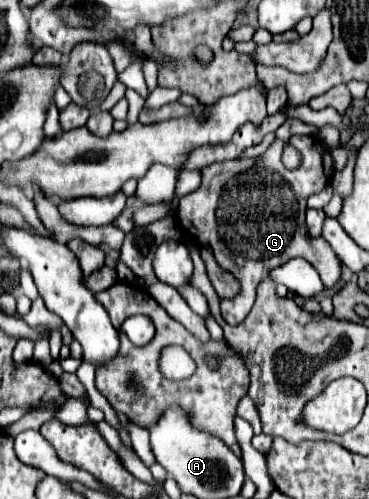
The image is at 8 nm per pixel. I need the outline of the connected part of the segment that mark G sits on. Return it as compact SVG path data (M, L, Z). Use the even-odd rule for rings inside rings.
M292 135L288 143L294 145L296 151L302 155L300 167L296 167L296 169L286 169L284 167L284 163L282 163L284 141L276 139L270 145L270 159L254 159L254 163L250 163L248 171L240 171L240 175L236 175L236 177L242 177L242 179L208 179L207 175L213 175L212 177L214 177L214 174L226 172L225 167L222 167L221 163L218 162L202 168L202 183L200 187L194 193L182 197L180 203L178 203L176 219L178 219L180 229L186 235L190 235L194 241L198 241L200 245L212 247L214 257L220 263L220 267L224 271L230 271L242 283L242 289L240 289L240 293L234 299L220 303L222 317L230 325L242 323L242 319L250 313L250 307L254 303L254 289L258 287L258 283L262 279L266 279L268 273L274 267L286 263L288 259L294 259L294 257L306 259L320 273L320 279L322 279L326 289L336 287L336 283L340 279L340 261L338 261L336 253L332 251L332 247L324 239L310 237L308 231L306 231L306 223L304 223L306 199L312 193L322 191L328 185L328 181L330 181L330 175L324 173L324 163L322 163L324 161L322 159L324 157L324 147L322 147L322 143L316 137L302 137L302 135Z

